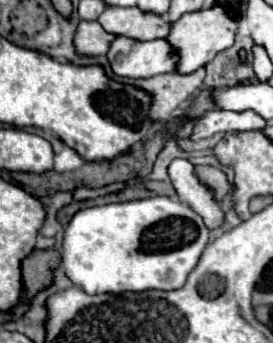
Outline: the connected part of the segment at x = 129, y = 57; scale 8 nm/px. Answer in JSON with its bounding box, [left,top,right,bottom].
[106,37,174,79]

